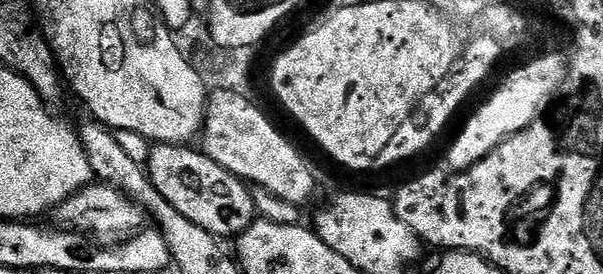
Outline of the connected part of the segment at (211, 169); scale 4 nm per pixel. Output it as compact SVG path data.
M158 143L150 150L147 174L153 187L163 193L163 197L187 221L195 221L216 237L233 235L239 237L255 222L257 207L253 203L253 192L242 180L237 179L227 169L211 161L200 150L192 151L189 145Z

